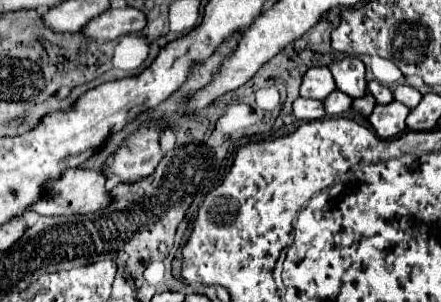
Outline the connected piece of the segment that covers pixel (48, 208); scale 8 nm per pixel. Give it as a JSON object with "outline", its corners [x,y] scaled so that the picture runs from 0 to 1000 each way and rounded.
{"outline":[[[156,560],[143,573],[143,586],[120,599],[120,613],[111,613],[111,652],[102,652],[102,666],[93,666],[93,679],[79,679],[66,699],[57,699],[52,719],[61,745],[70,752],[82,738],[86,719],[98,712],[107,712],[107,719],[179,712],[179,705],[197,712],[197,705],[229,699],[229,692],[247,685],[252,672],[256,672],[256,652],[238,626],[238,586],[224,566],[215,566],[215,560]]]}

